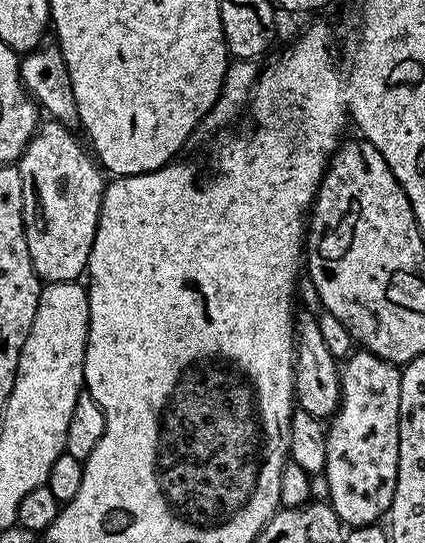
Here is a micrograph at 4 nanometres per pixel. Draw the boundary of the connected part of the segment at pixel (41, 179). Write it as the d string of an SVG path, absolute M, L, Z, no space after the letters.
M48 120L45 123L33 134L18 159L26 244L41 283L74 282L88 268L100 211L104 206L106 178L85 143L80 143L73 131L60 122Z

